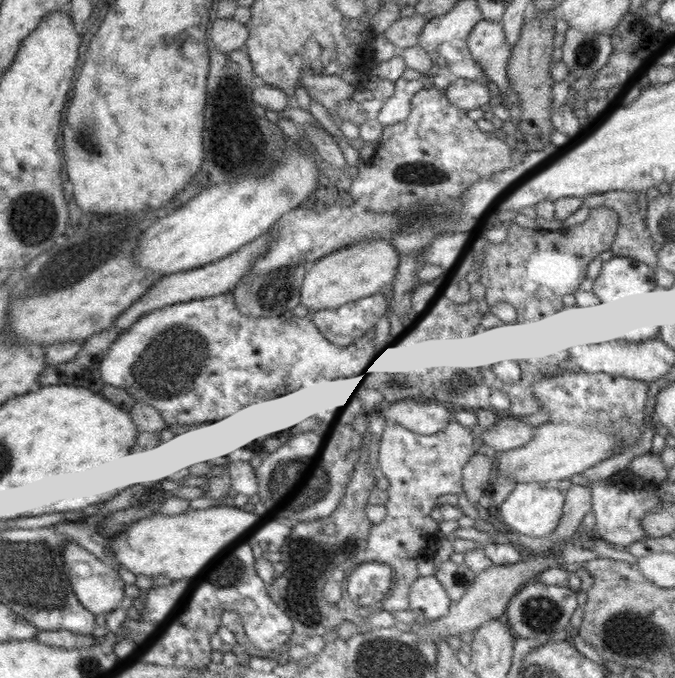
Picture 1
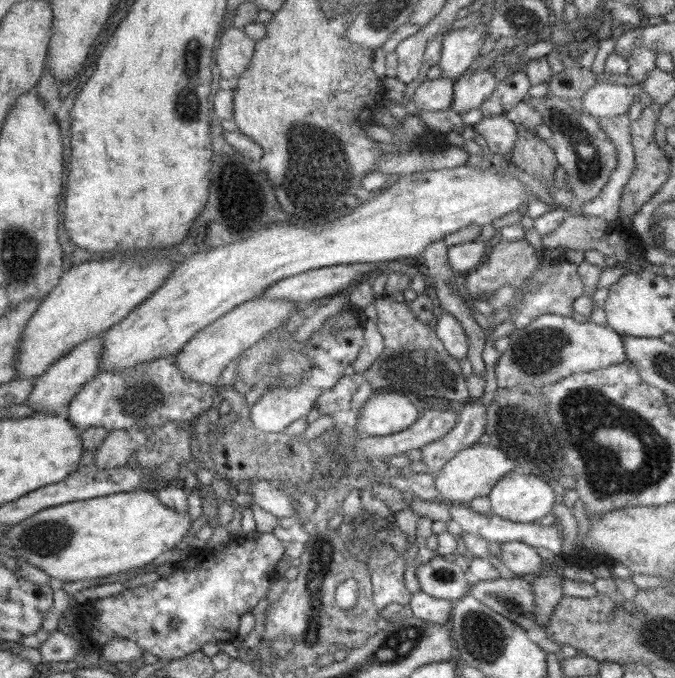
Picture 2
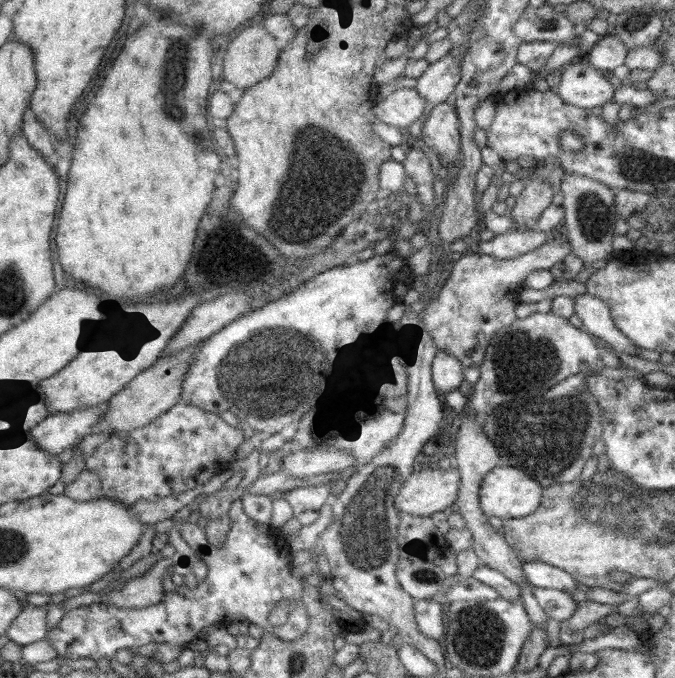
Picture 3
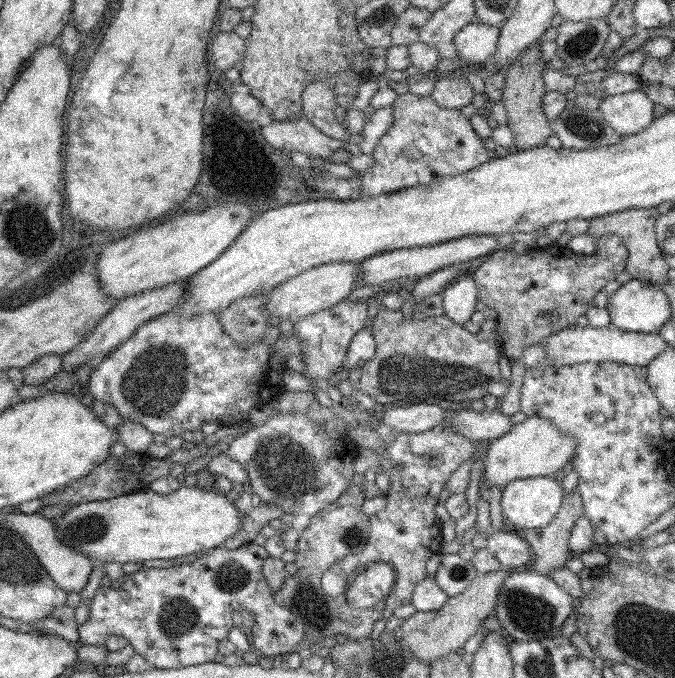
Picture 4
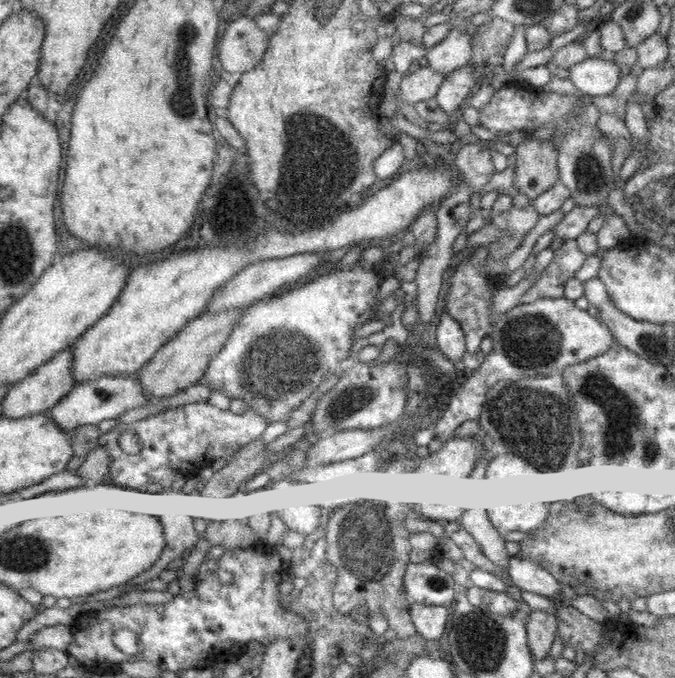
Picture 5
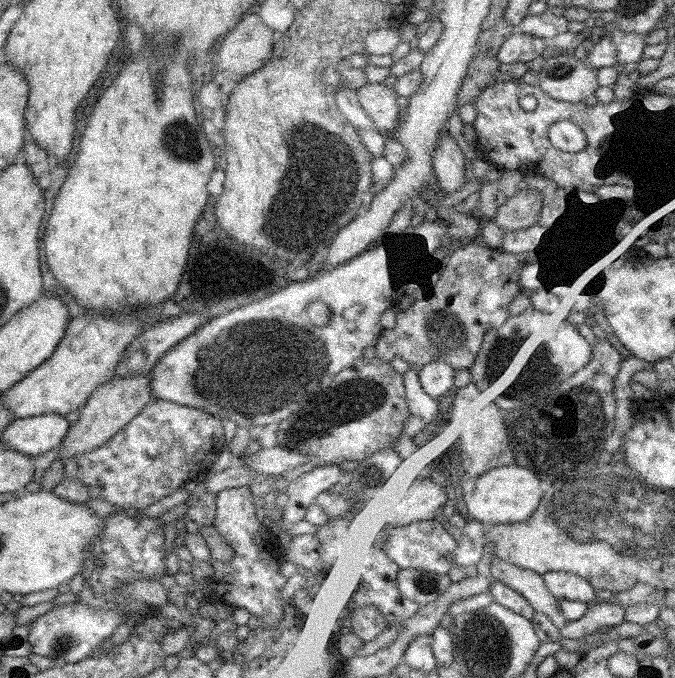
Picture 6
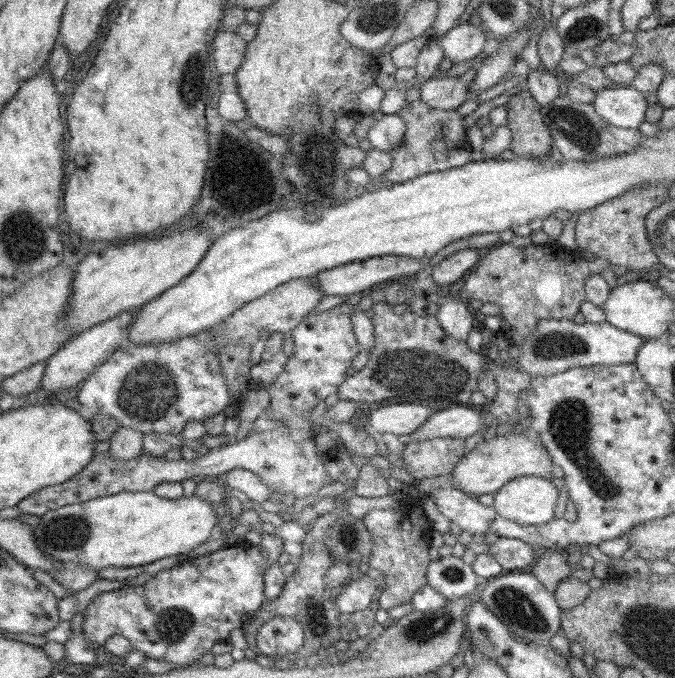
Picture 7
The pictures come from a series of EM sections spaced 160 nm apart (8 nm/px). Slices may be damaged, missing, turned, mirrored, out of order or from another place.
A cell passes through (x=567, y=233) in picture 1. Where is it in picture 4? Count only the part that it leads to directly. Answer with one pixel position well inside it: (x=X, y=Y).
(x=535, y=294)

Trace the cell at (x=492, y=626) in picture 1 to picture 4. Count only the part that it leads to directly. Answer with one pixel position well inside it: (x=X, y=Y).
(x=490, y=674)

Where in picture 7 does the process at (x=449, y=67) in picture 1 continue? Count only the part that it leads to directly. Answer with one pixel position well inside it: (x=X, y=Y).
(x=450, y=6)

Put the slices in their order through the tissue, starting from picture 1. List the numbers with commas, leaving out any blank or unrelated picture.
1, 4, 7, 2, 5, 3, 6

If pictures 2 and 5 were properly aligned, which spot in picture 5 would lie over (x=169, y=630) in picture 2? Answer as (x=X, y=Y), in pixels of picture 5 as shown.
(x=170, y=649)

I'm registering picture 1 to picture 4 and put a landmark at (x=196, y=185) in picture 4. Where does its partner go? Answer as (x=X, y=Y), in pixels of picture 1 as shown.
(x=200, y=181)

